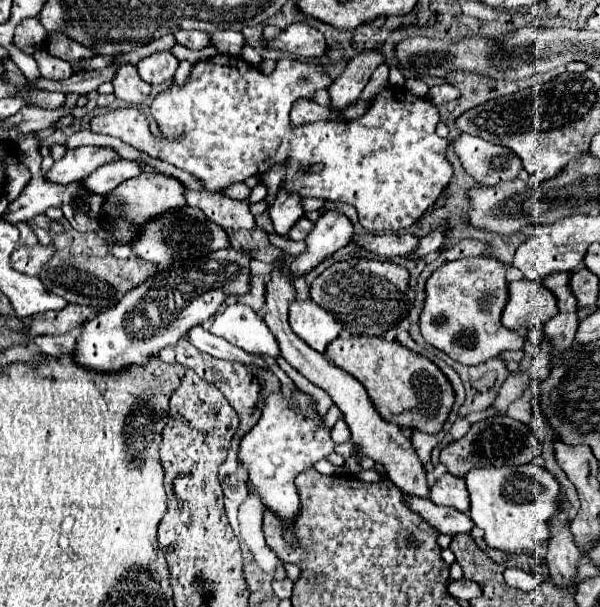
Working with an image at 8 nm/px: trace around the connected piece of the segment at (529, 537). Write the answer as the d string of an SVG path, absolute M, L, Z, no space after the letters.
M535 463L519 467L483 467L465 475L471 495L471 519L485 531L491 547L507 553L535 551L549 539L549 519L557 513L559 483L555 477Z

